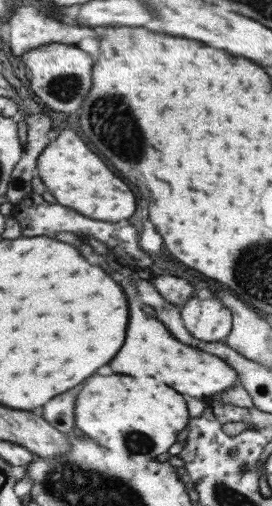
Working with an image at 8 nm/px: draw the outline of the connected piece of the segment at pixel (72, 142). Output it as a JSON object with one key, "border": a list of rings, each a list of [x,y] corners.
{"border":[[[63,129],[62,133],[59,133],[58,137],[48,144],[39,157],[38,175],[41,176],[46,187],[56,195],[60,205],[72,207],[86,217],[94,217],[100,221],[122,221],[122,219],[130,219],[132,213],[136,211],[136,197],[132,189],[120,177],[116,177],[116,173],[74,131]]]}

